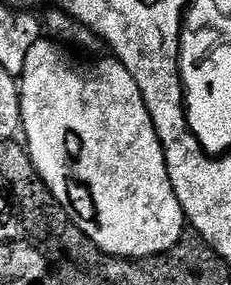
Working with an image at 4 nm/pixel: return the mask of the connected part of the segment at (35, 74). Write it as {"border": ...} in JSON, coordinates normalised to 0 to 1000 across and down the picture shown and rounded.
{"border":[[[212,133],[165,137],[108,204],[100,256],[87,267],[87,330],[95,340],[95,460],[108,512],[126,526],[134,565],[156,593],[173,593],[216,649],[234,656],[251,695],[286,712],[286,726],[333,758],[338,782],[351,786],[364,828],[394,856],[411,853],[429,884],[489,895],[519,909],[632,909],[645,895],[688,895],[714,881],[740,881],[779,842],[797,835],[797,814],[814,786],[805,751],[788,740],[779,705],[745,663],[745,635],[727,607],[727,579],[710,551],[710,523],[693,509],[693,481],[675,467],[675,439],[641,396],[641,368],[623,368],[623,340],[606,340],[606,298],[589,298],[589,281],[571,274],[571,256],[537,242],[537,228],[489,200],[424,207],[411,221],[320,221],[320,207],[299,193],[273,154]]]}

